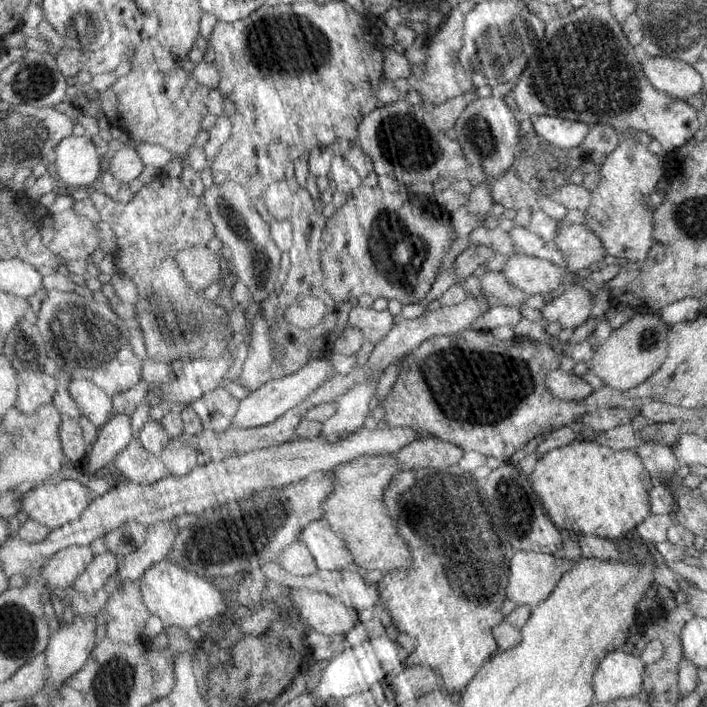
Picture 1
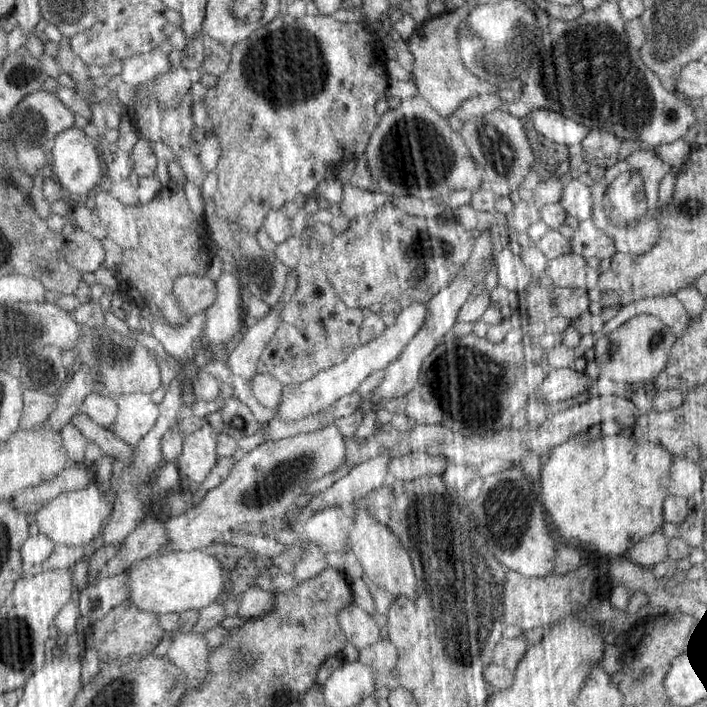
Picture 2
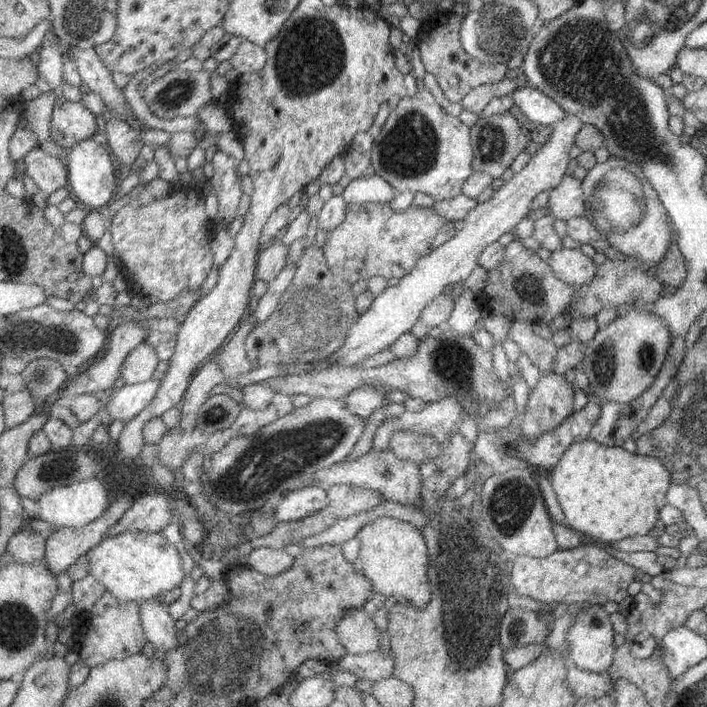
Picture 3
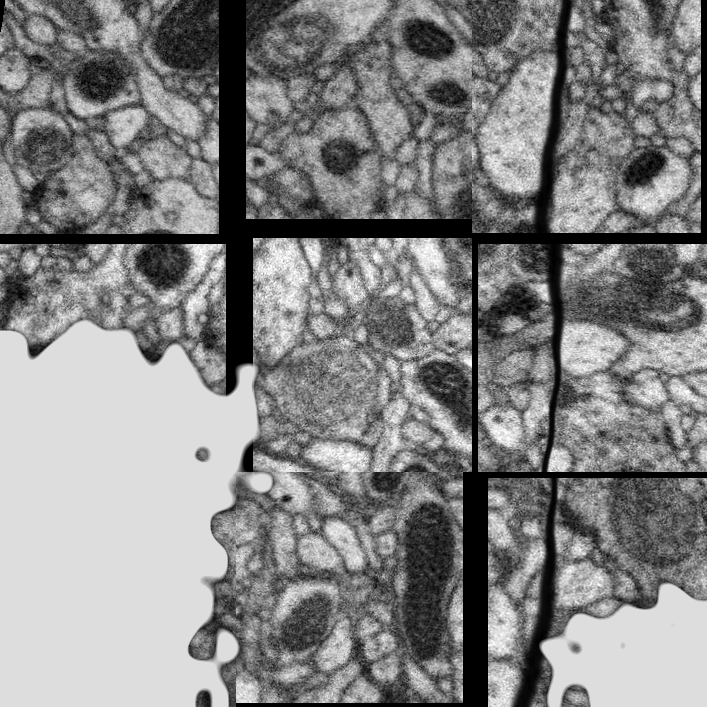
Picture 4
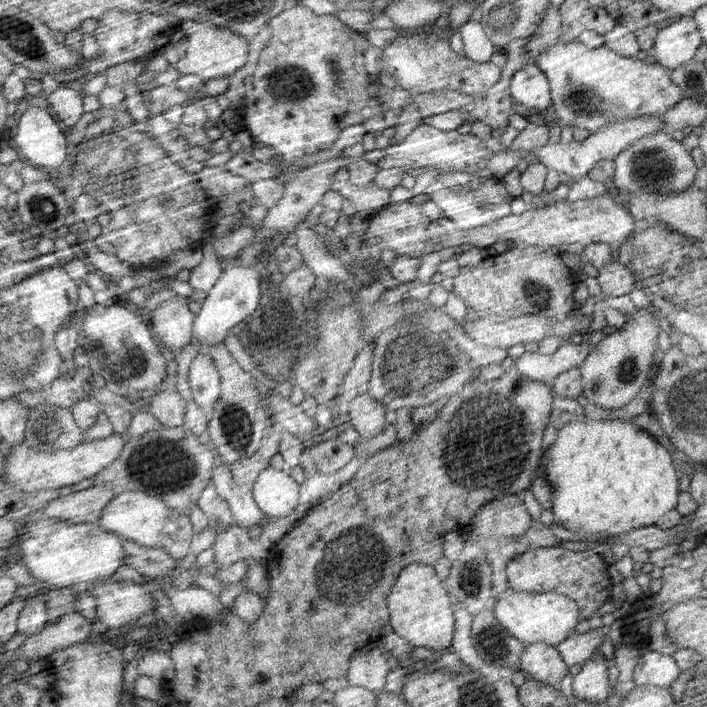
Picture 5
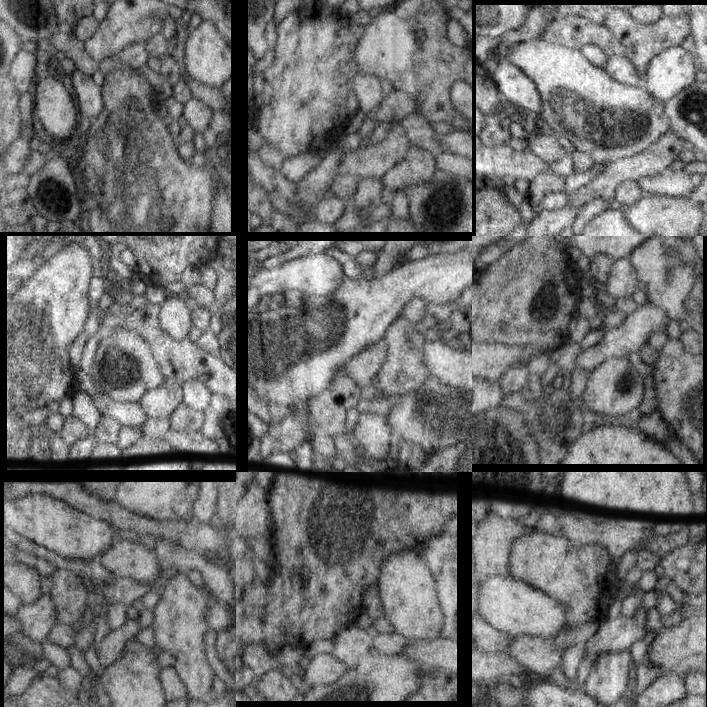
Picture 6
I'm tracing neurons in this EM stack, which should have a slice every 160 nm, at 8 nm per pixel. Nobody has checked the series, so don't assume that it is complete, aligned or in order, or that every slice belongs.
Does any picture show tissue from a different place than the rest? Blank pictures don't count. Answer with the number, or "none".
none

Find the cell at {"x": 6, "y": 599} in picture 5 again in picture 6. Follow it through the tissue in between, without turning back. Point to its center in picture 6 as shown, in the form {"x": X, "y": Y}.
{"x": 25, "y": 581}

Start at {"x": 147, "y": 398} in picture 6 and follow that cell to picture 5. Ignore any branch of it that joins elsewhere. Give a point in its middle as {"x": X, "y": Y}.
{"x": 170, "y": 409}

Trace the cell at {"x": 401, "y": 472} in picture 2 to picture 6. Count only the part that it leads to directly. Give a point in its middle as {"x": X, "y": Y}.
{"x": 373, "y": 433}

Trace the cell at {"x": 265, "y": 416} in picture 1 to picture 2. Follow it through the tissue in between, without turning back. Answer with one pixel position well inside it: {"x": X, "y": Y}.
{"x": 300, "y": 400}

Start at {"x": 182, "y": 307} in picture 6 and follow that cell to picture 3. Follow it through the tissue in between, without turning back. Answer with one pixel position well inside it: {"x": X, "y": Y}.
{"x": 140, "y": 367}

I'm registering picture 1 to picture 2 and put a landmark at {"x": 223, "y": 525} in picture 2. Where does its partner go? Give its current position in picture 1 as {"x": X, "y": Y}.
{"x": 201, "y": 528}

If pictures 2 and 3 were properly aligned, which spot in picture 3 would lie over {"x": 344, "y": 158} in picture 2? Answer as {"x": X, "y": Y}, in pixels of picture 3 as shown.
{"x": 353, "y": 143}

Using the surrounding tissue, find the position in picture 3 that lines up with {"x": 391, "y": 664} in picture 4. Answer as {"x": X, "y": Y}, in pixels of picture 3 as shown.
{"x": 38, "y": 438}

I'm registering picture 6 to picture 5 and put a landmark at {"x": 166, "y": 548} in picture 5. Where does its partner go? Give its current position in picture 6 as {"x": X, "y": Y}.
{"x": 179, "y": 521}

